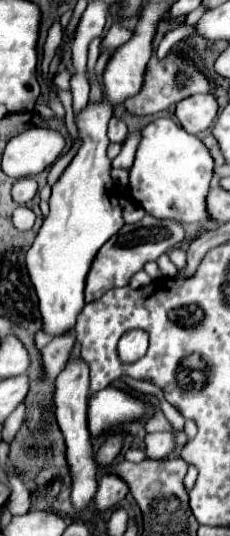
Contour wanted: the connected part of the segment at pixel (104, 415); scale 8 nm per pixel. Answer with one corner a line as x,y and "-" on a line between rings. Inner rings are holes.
106,387
94,393
90,399
90,433
92,437
98,437
104,431
110,431
112,427
120,427
122,423
146,419
150,413
152,409
130,393
116,387

